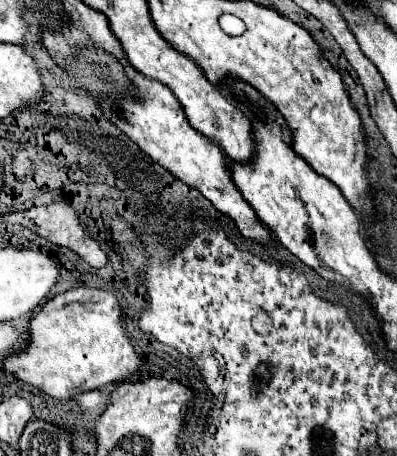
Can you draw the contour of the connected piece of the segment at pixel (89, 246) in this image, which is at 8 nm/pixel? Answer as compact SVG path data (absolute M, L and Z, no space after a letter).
M53 202L49 206L37 206L27 210L27 218L35 224L35 230L49 242L67 246L87 260L93 268L107 264L107 254L99 242L89 234L79 214L67 202Z

